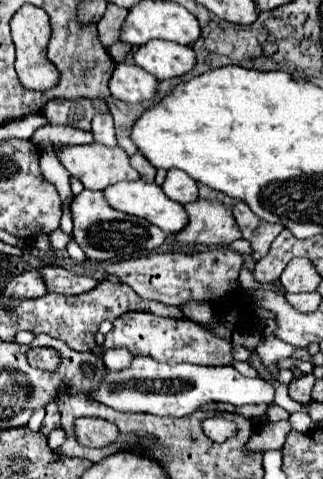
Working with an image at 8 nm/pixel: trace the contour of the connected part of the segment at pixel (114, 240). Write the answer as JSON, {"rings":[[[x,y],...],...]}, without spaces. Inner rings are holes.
{"rings":[[[85,189],[83,193],[79,193],[71,203],[71,213],[73,213],[73,223],[75,223],[71,237],[77,241],[77,245],[85,251],[87,259],[91,259],[91,261],[125,259],[125,251],[127,251],[127,257],[131,257],[137,251],[151,253],[151,251],[159,249],[167,237],[153,223],[111,209],[101,191]]]}

